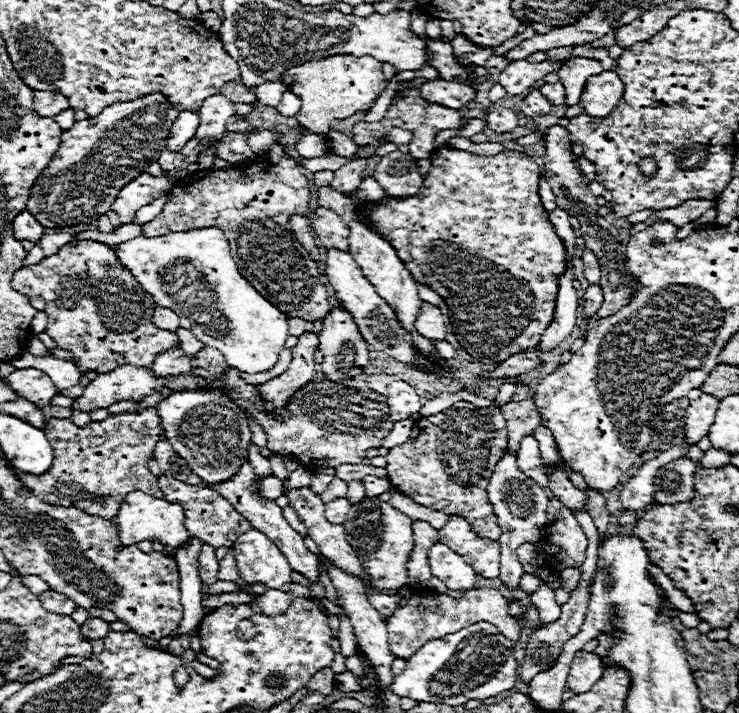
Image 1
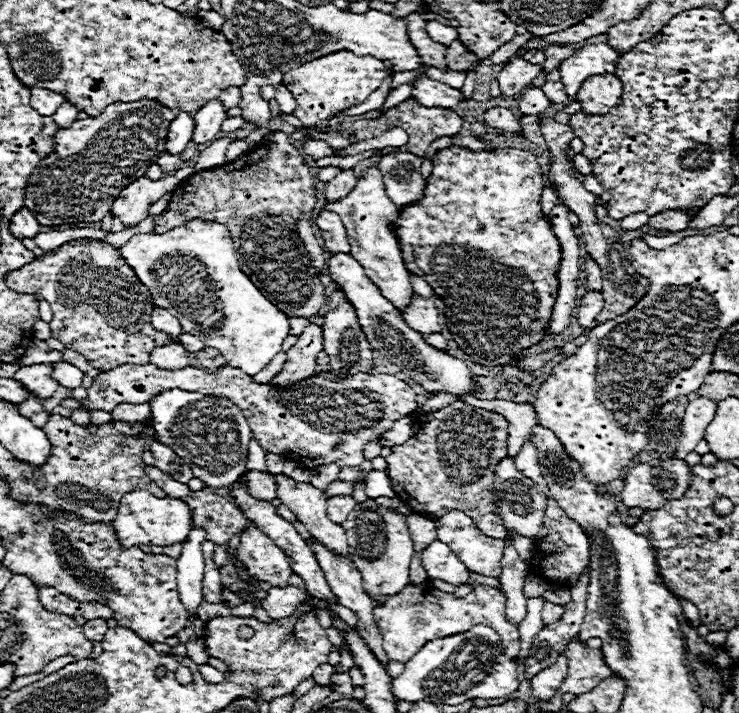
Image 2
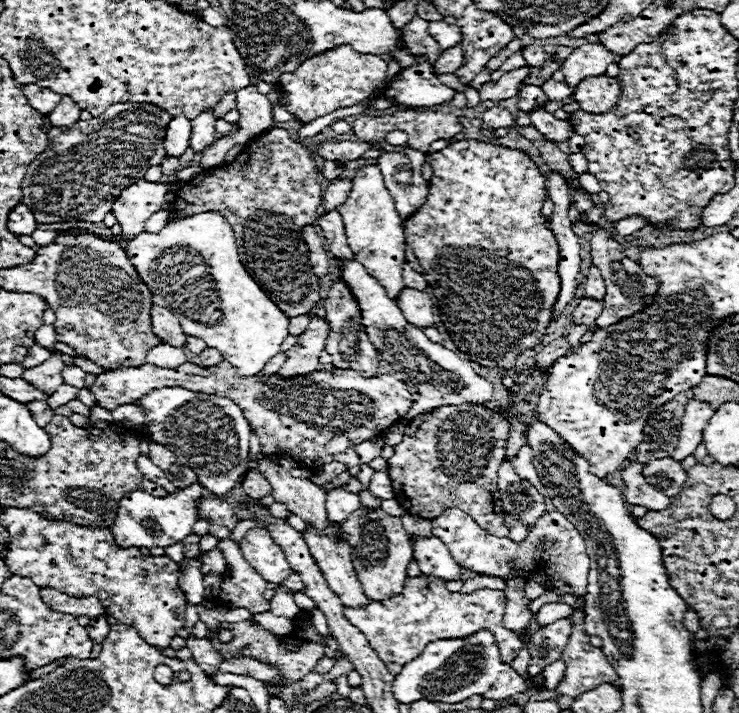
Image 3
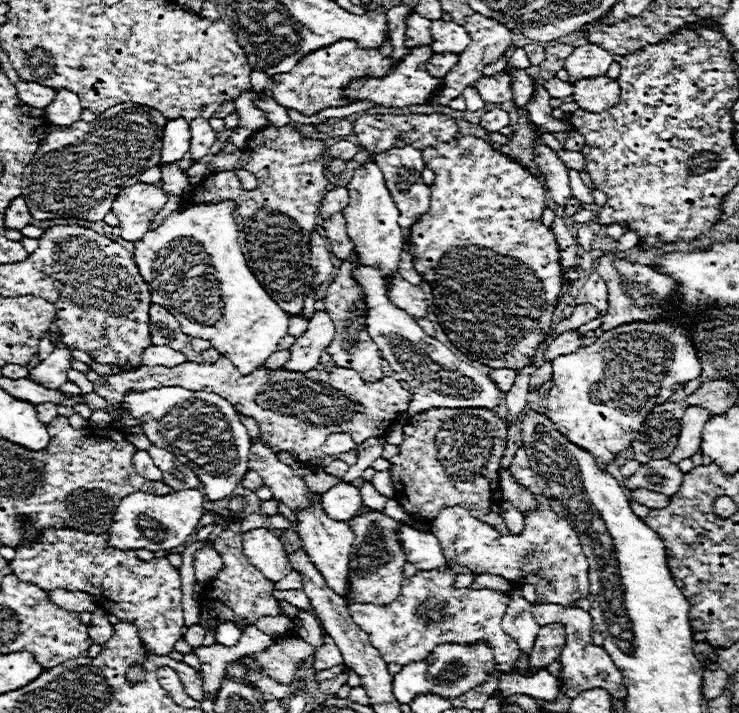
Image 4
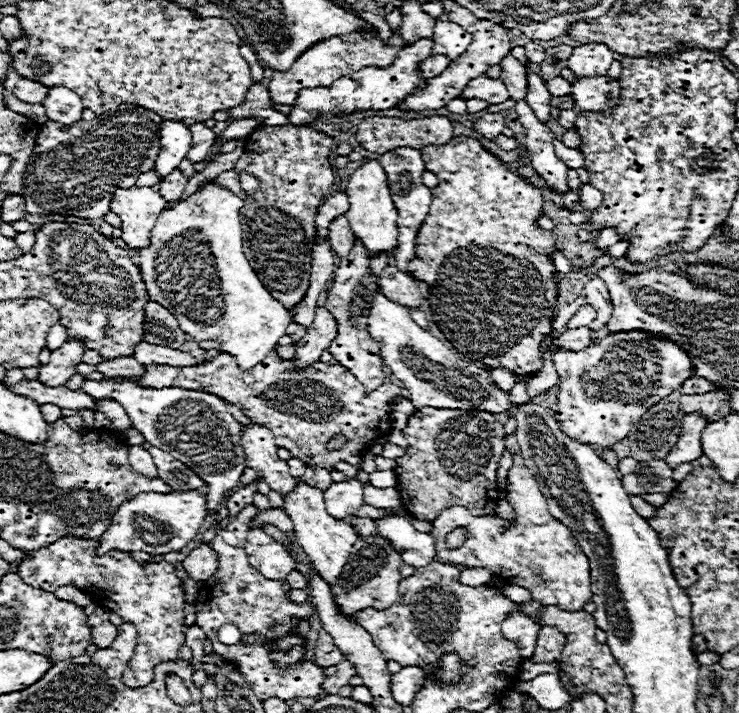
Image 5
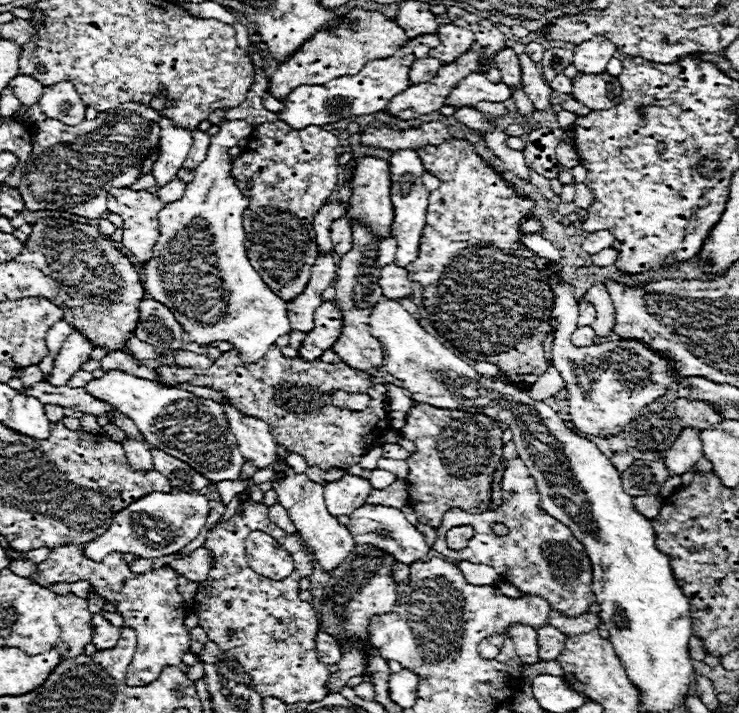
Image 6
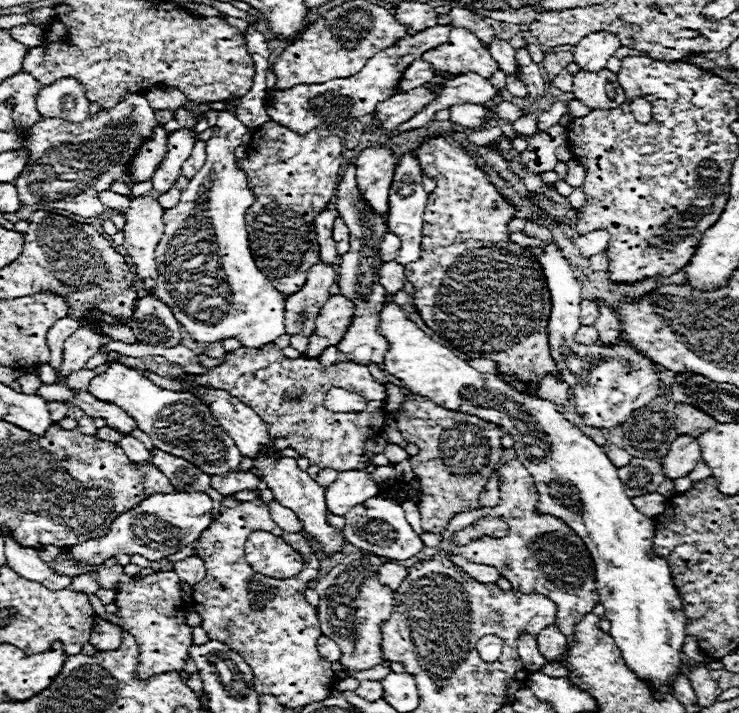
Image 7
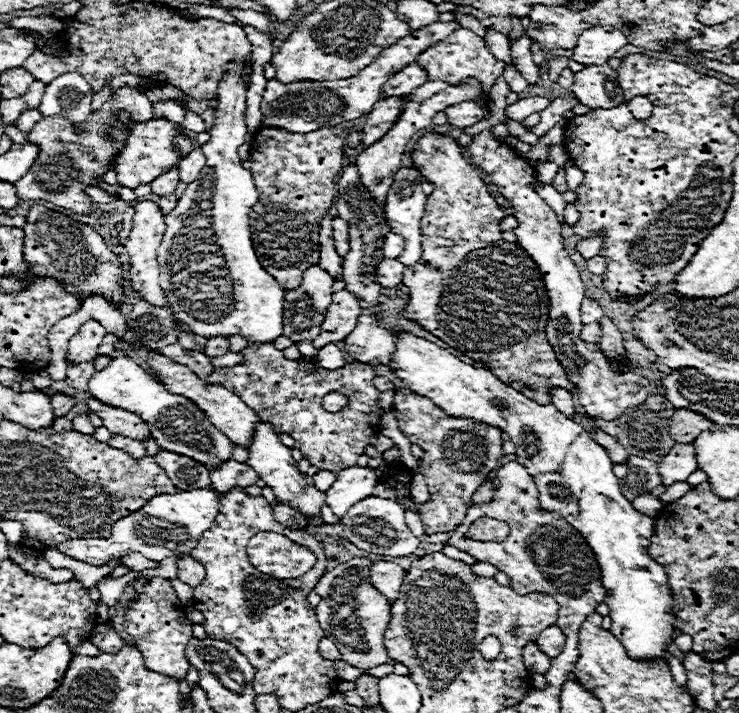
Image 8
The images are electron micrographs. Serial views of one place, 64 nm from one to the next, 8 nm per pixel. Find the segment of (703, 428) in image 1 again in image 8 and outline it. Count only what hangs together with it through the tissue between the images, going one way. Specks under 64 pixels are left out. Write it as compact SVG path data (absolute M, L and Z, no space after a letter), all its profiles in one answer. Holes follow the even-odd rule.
M674 444L672 450L658 462L658 472L664 486L684 482L696 470L696 456L692 444Z

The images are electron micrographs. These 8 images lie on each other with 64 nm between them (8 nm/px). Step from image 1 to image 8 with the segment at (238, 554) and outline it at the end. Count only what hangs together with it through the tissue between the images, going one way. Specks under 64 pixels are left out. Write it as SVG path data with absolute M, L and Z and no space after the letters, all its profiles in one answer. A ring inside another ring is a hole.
M260 532L248 542L248 560L274 578L298 578L314 568L316 554L276 532Z

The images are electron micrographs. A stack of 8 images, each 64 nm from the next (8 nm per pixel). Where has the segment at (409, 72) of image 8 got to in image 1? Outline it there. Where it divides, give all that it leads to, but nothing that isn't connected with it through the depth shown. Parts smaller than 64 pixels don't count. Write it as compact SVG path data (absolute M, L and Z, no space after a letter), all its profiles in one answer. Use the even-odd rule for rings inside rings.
M458 34L452 42L452 50L458 62L462 64L474 64L474 66L484 66L484 62L494 54L492 48L476 48L472 42L468 42L462 34Z

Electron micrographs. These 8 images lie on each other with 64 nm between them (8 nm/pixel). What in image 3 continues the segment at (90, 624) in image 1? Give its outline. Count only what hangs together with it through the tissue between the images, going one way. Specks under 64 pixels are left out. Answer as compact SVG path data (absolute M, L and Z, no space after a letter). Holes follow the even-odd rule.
M104 614L92 618L92 622L90 622L86 628L88 628L90 640L94 640L96 644L102 644L104 638L108 636L108 632L110 632L110 624L108 624L108 620L106 620Z

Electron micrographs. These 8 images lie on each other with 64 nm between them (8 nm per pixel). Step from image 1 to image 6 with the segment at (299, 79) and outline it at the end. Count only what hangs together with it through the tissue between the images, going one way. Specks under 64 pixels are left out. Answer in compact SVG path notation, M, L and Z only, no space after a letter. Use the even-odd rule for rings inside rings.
M356 6L342 12L340 18L340 24L316 32L290 56L286 64L276 68L276 72L270 76L270 90L274 98L282 100L302 84L326 84L332 78L356 74L368 60L374 60L376 56L392 56L392 52L396 52L396 48L400 48L400 44L406 40L406 32L382 12Z

